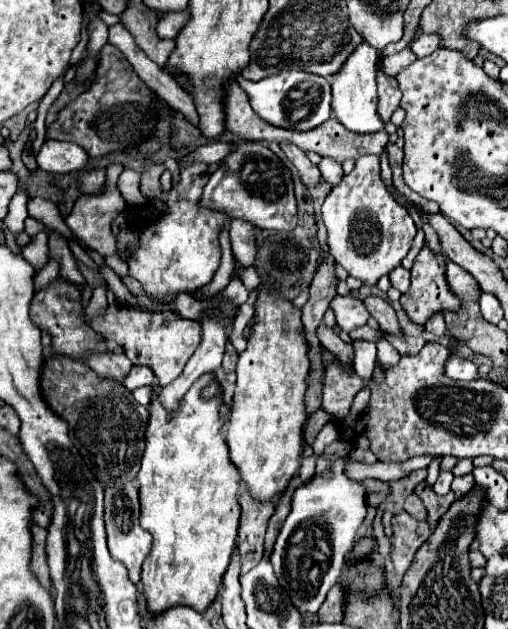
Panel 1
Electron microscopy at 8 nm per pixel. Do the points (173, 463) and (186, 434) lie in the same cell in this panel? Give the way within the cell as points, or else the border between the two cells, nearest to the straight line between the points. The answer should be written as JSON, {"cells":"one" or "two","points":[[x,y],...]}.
{"cells":"one","points":[[182,449]]}

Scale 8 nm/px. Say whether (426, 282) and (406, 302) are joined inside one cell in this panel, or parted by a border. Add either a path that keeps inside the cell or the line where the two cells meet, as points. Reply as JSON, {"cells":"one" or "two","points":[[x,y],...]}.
{"cells":"one","points":[[415,292]]}

